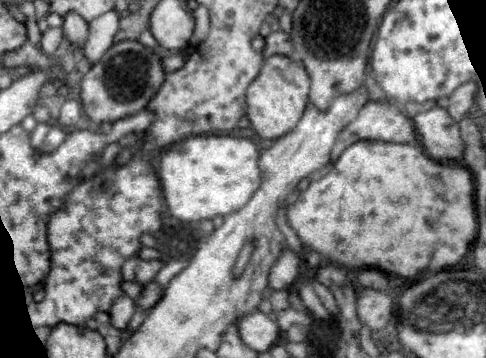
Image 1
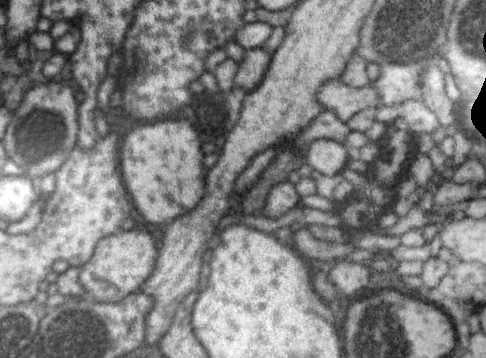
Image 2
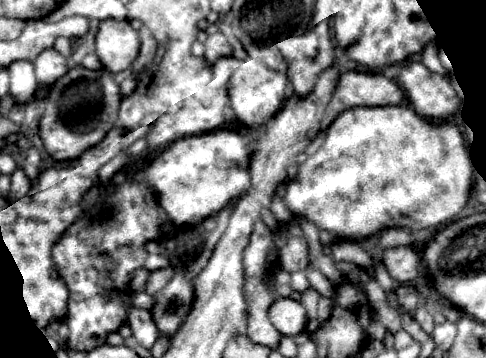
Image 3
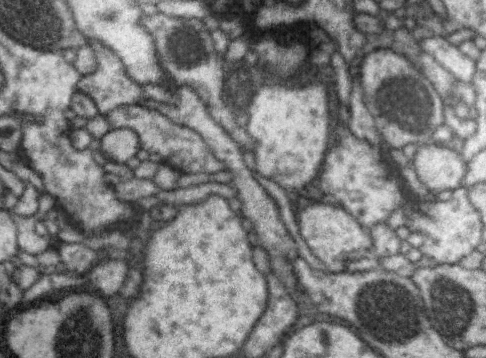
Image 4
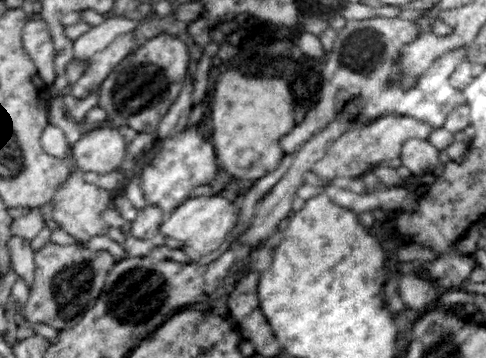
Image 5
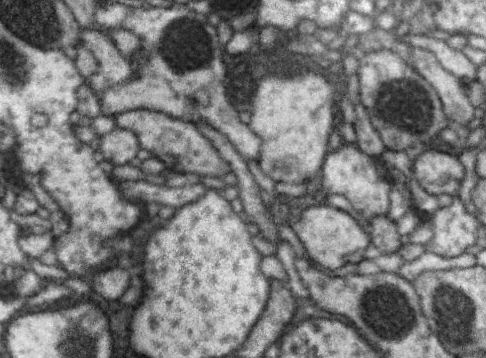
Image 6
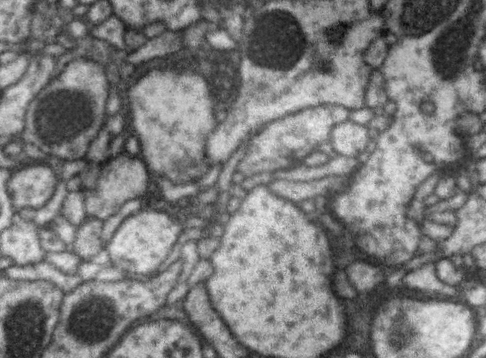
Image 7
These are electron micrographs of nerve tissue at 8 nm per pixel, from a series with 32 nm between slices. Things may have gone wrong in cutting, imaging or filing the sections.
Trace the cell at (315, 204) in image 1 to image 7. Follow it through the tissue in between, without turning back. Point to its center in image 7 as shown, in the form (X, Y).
(271, 284)

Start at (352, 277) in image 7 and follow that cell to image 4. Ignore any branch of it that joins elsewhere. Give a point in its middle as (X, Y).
(109, 277)

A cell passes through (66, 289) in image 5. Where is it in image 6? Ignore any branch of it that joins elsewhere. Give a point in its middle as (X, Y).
(461, 304)

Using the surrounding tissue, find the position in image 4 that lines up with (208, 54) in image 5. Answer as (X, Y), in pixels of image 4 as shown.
(339, 64)

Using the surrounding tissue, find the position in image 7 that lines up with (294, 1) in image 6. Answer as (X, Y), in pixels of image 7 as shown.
(165, 4)

